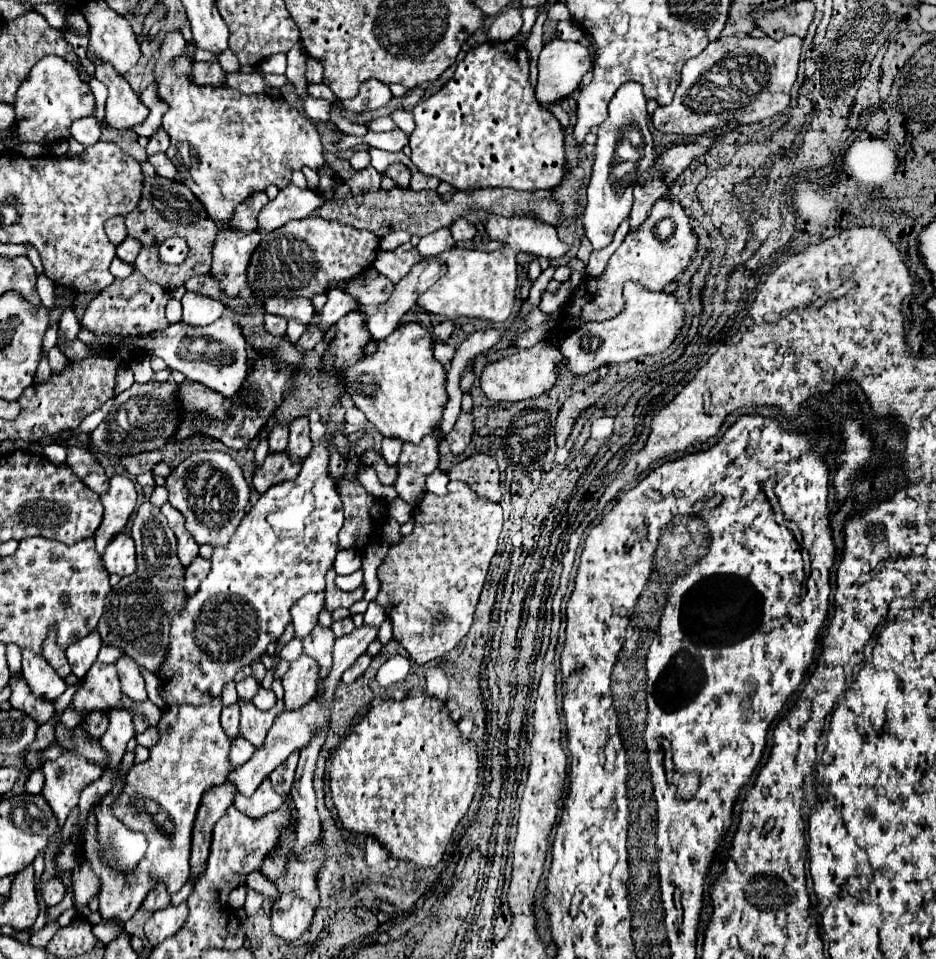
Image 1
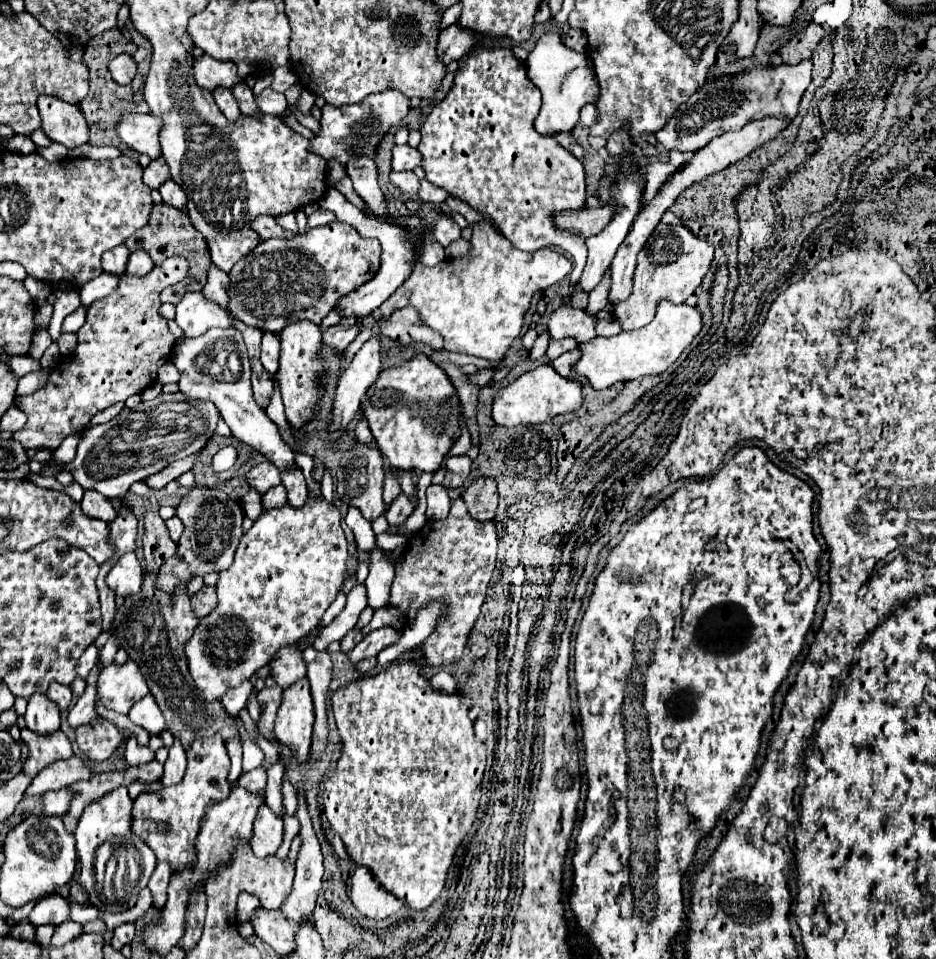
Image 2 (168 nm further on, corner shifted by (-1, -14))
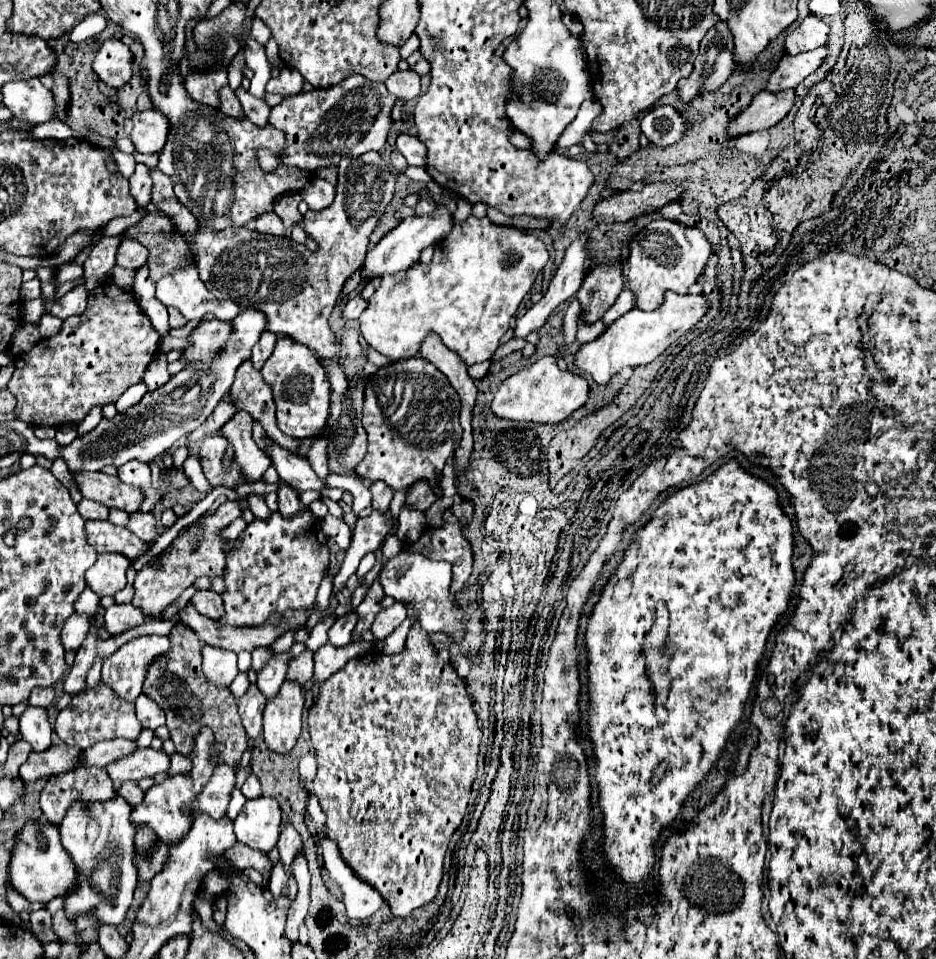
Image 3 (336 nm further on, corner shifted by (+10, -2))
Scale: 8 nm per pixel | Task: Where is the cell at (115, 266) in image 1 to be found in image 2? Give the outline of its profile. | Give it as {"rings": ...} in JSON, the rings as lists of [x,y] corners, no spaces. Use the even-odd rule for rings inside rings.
{"rings":[[[102,272],[98,278],[90,280],[82,288],[80,288],[80,296],[86,296],[86,308],[96,302],[98,298],[106,298],[108,292],[112,294],[112,290],[116,290],[116,286],[120,284],[120,276],[118,274],[110,274],[110,272]]]}

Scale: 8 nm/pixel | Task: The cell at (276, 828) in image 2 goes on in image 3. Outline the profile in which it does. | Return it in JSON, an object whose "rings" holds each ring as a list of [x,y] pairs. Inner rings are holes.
{"rings":[[[275,798],[247,800],[235,820],[235,836],[253,850],[269,852],[281,834],[281,808]]]}

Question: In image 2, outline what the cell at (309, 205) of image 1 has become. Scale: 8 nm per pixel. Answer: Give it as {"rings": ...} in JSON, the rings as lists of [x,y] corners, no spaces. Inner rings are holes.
{"rings":[[[320,208],[320,210],[316,210],[316,212],[312,212],[312,214],[308,216],[308,228],[326,226],[326,224],[330,224],[330,222],[334,222],[334,220],[336,220],[336,216],[334,216],[330,210]]]}

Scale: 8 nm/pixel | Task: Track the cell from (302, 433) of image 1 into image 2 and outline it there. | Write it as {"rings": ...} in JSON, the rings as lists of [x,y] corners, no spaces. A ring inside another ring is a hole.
{"rings":[[[296,466],[296,470],[284,470],[282,484],[288,490],[288,504],[290,506],[302,506],[306,502],[308,486],[306,486],[306,480],[304,480],[300,466]]]}

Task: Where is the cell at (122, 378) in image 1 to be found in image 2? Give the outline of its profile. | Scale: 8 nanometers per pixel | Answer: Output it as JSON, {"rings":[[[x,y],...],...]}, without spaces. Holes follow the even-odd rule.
{"rings":[[[116,402],[116,404],[112,404],[110,408],[98,412],[98,414],[90,420],[90,424],[104,424],[104,422],[110,422],[122,408],[124,408],[124,402]]]}

